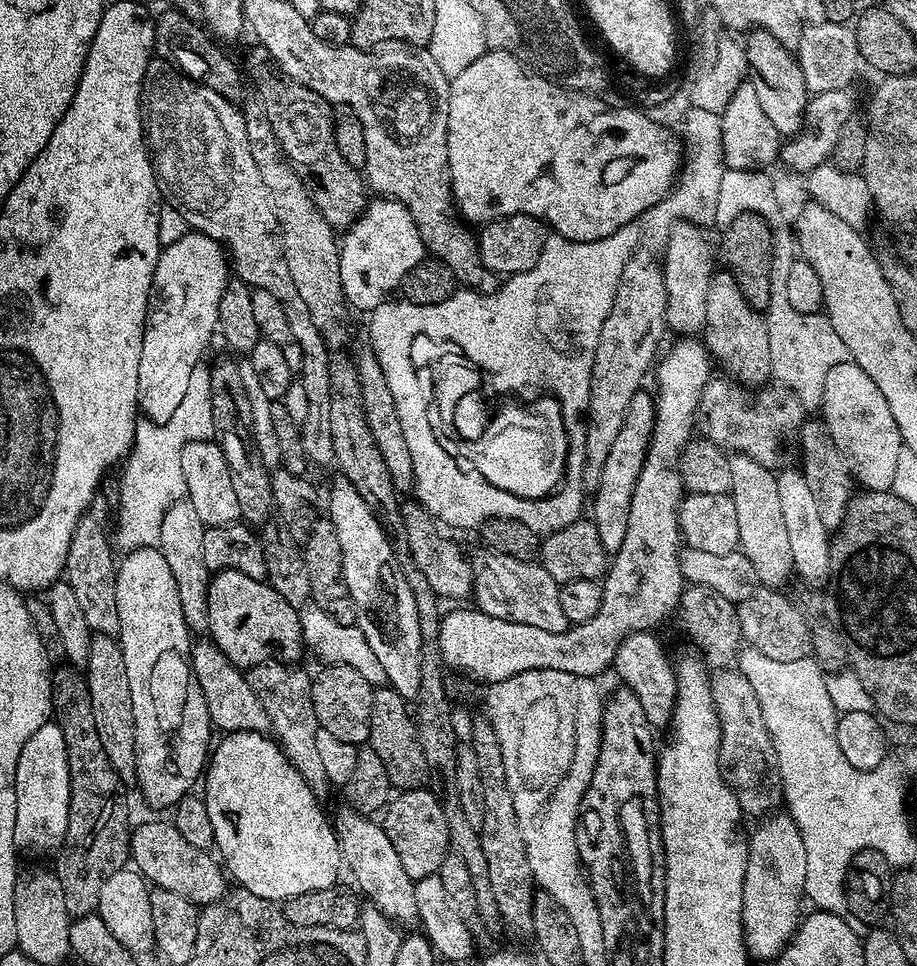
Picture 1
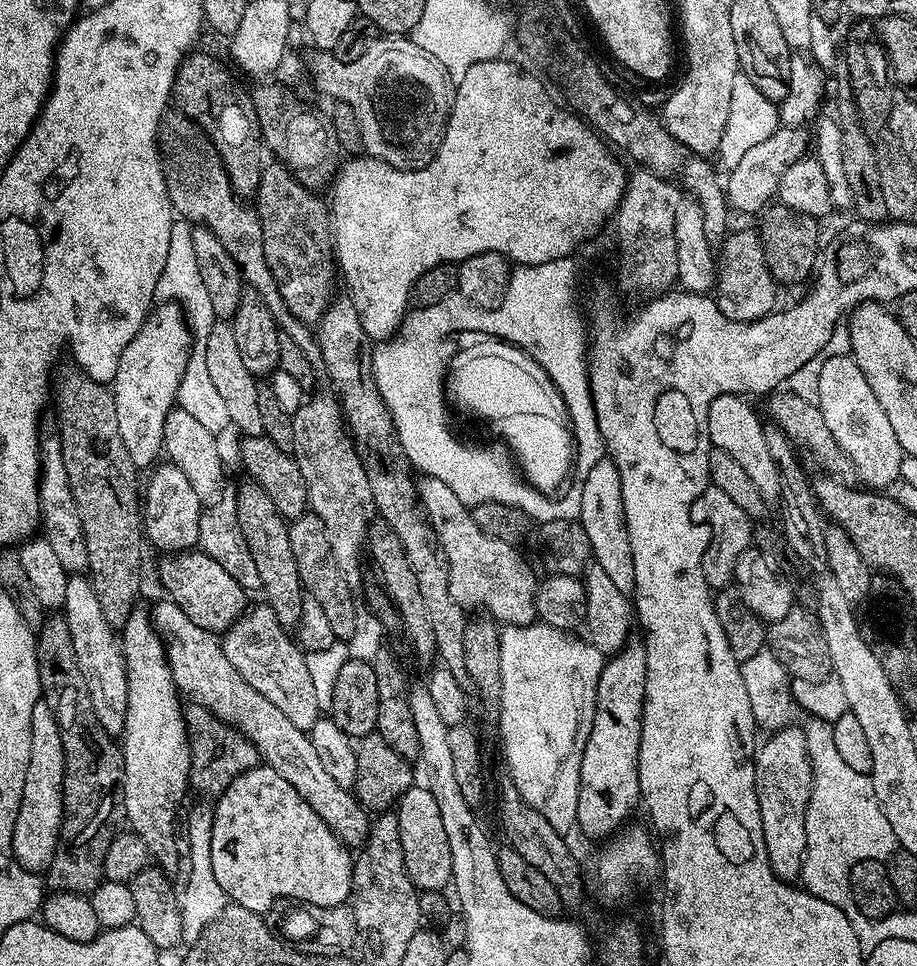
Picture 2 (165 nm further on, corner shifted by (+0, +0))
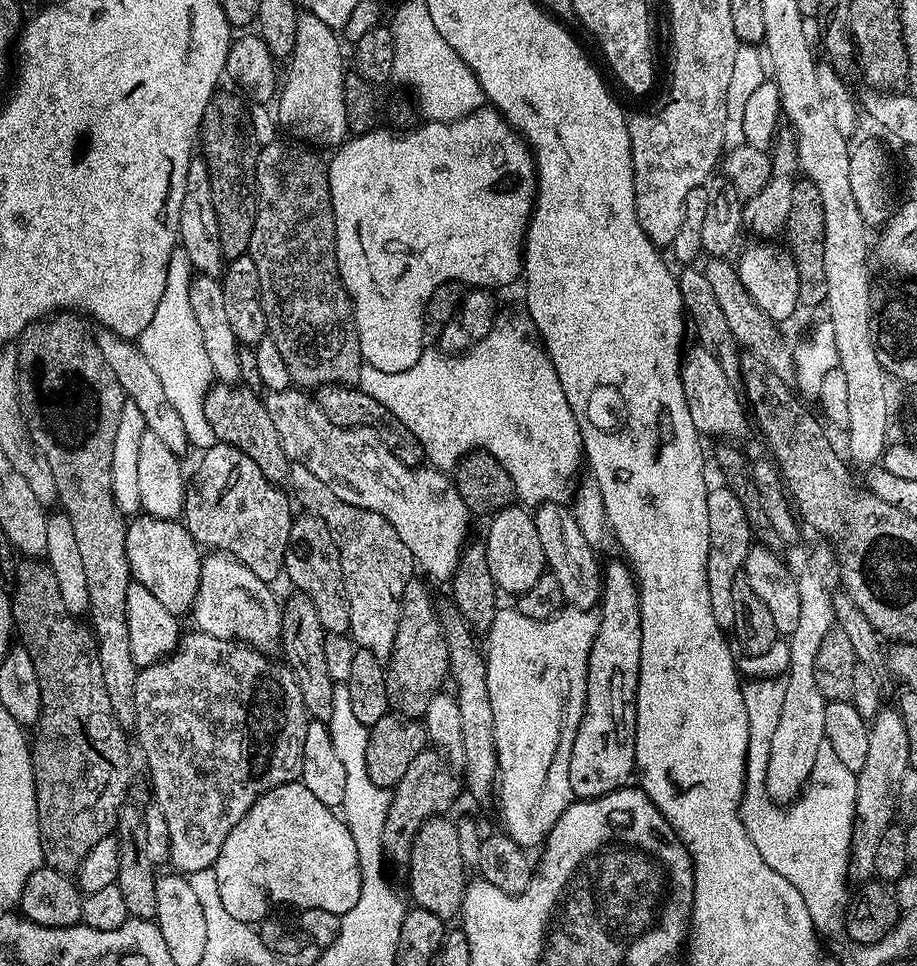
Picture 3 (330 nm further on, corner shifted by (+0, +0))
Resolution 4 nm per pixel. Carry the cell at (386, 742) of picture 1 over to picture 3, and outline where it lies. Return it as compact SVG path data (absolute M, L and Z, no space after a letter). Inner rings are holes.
M413 578L402 590L398 634L394 634L394 650L386 661L386 694L393 713L409 718L423 718L430 698L445 687L448 675L446 638L440 625L437 605L420 578Z

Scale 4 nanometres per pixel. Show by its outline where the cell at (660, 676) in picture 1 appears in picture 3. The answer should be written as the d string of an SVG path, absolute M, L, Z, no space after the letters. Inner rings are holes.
M542 504L535 509L534 517L545 551L547 571L558 580L565 601L581 610L595 609L604 591L602 564L596 561L597 549L583 537L573 509L568 504Z

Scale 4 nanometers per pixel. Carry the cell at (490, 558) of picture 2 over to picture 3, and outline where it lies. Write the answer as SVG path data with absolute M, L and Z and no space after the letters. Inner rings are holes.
M291 386L277 392L269 391L263 397L263 401L266 410L270 410L270 418L278 430L278 438L282 438L282 450L286 450L292 464L306 466L306 470L310 470L310 474L326 482L326 486L330 486L330 490L334 490L334 494L338 494L342 502L350 502L350 506L382 514L382 518L386 518L386 522L390 522L390 526L398 530L398 538L406 542L406 550L410 550L413 561L419 567L421 564L436 580L451 581L460 561L460 554L470 540L470 513L466 502L462 502L455 483L449 477L447 480L443 471L431 466L411 468L398 462L398 458L394 458L391 450L369 428L334 426L334 422L330 422L330 418L322 414L315 399L299 387Z

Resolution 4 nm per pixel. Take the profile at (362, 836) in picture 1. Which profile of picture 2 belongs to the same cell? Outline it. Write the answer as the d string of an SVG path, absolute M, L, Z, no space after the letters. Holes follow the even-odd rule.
M161 598L156 604L156 609L154 607L151 609L150 615L152 623L156 625L156 631L160 634L160 639L164 641L164 652L168 655L168 669L172 672L177 693L185 697L188 695L187 699L191 703L201 704L219 720L226 722L231 728L238 729L256 747L261 761L278 774L282 774L282 778L286 778L286 782L290 782L290 786L294 786L294 790L302 794L310 810L314 810L314 814L318 814L322 822L330 826L332 833L342 843L346 846L363 845L367 841L370 829L369 813L349 789L338 786L338 782L334 782L334 777L322 767L322 762L314 750L311 735L298 730L298 726L294 726L294 722L286 719L282 710L278 710L278 706L270 702L270 698L262 698L262 694L258 694L258 690L254 690L254 686L250 686L250 682L246 682L246 678L242 678L242 674L238 674L238 670L230 666L230 661L226 659L224 653L223 643L213 633L202 630L202 626L196 625L195 622L190 622L190 618L186 618L186 614L182 614L182 610L178 610L178 606L172 600Z

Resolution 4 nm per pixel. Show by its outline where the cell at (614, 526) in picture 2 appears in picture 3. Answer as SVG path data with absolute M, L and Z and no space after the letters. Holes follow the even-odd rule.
M623 559L612 560L605 565L602 575L604 578L604 591L600 594L600 602L598 605L598 623L596 633L594 634L594 646L590 646L590 654L588 655L588 677L586 678L586 686L584 687L584 713L582 714L582 722L578 726L578 734L574 738L574 746L570 754L570 786L572 787L573 797L582 800L593 800L596 796L605 796L614 790L625 787L629 783L628 780L633 779L636 772L636 687L638 686L638 678L640 677L640 651L642 650L642 614L640 613L640 589L638 581L629 565Z

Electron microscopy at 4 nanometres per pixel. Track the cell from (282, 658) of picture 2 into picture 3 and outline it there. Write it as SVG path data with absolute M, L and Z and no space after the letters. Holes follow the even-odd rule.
M210 552L201 559L199 588L195 602L192 603L191 619L196 619L195 627L206 634L214 634L216 638L239 640L260 652L275 653L280 646L280 613L281 601L276 601L273 588L267 581L258 578L252 570L242 566L232 556L224 553Z

